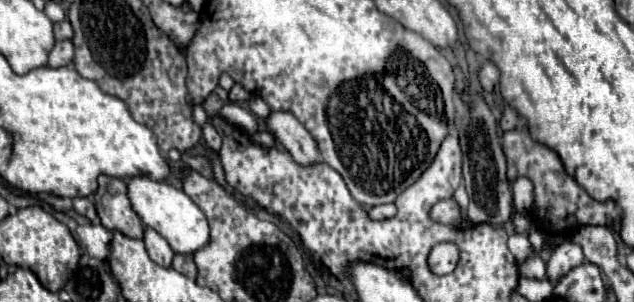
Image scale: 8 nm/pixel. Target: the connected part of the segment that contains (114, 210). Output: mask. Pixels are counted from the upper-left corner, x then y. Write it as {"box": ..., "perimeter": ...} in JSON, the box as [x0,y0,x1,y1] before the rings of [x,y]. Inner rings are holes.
{"box":[94,175,144,239],"perimeter":[[[102,175],[98,179],[98,191],[94,193],[94,203],[102,225],[110,231],[120,231],[126,237],[142,239],[144,223],[134,213],[128,199],[128,185],[122,179]]]}

